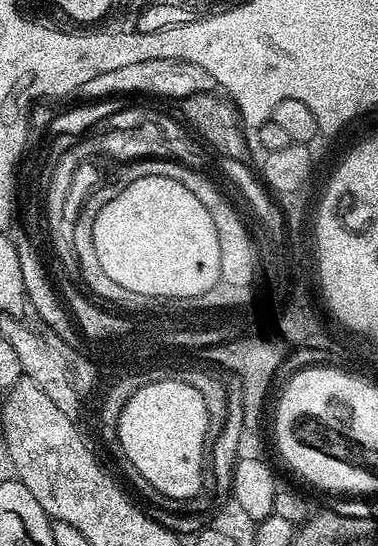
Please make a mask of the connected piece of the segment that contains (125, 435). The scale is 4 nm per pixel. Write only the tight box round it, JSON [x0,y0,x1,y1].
[116,379,212,501]

